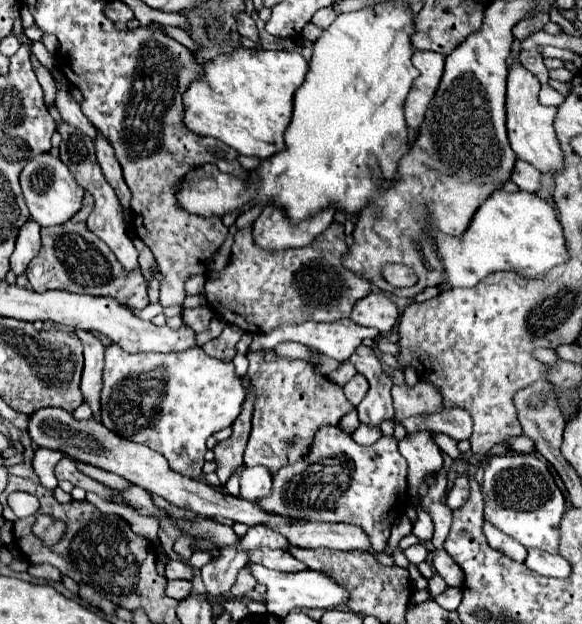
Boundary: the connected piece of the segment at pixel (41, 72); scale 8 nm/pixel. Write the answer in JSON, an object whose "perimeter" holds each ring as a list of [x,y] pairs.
{"perimeter":[[[31,53],[31,63],[33,63],[33,71],[37,73],[37,79],[45,91],[45,105],[53,107],[53,99],[55,99],[55,85],[53,85],[53,77],[47,73],[47,69],[41,63],[35,63],[35,55]]]}

